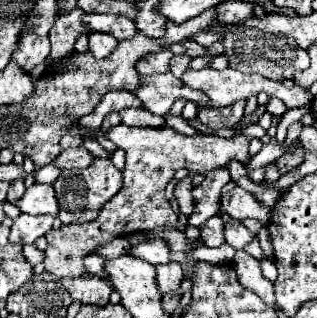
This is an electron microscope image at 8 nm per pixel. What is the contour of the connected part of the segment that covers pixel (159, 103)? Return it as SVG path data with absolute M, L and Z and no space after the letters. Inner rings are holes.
M172 72L140 76L140 88L134 94L142 100L142 108L158 116L164 116L178 98L192 100L196 104L206 104L206 106L210 104L210 98L202 90L188 88Z

